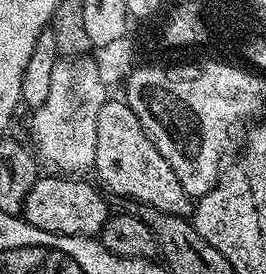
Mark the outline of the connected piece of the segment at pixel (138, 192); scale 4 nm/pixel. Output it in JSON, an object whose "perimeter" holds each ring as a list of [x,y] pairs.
{"perimeter":[[[107,98],[100,109],[92,168],[94,172],[98,171],[97,183],[107,193],[115,192],[118,196],[131,196],[132,199],[139,200],[139,205],[155,208],[164,214],[184,217],[191,215],[191,196],[186,193],[184,186],[180,186],[176,174],[172,174],[172,166],[168,166],[164,154],[160,154],[160,150],[156,150],[148,134],[144,134],[136,114],[132,114],[125,99]]]}

